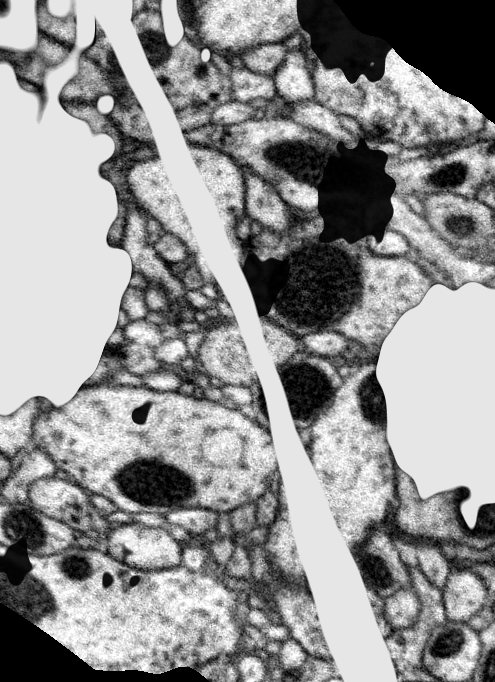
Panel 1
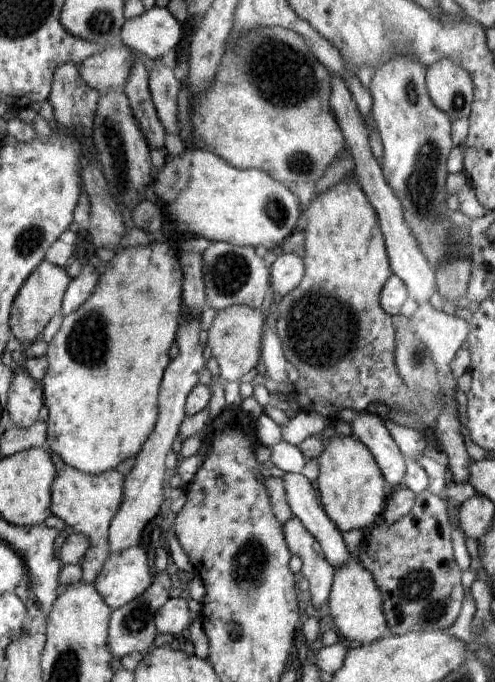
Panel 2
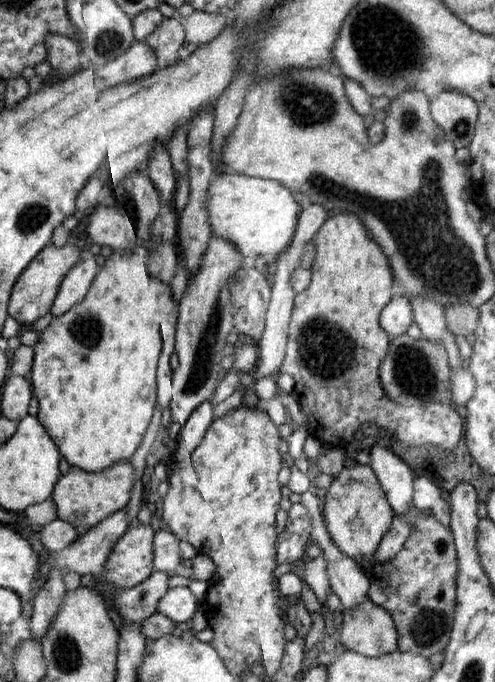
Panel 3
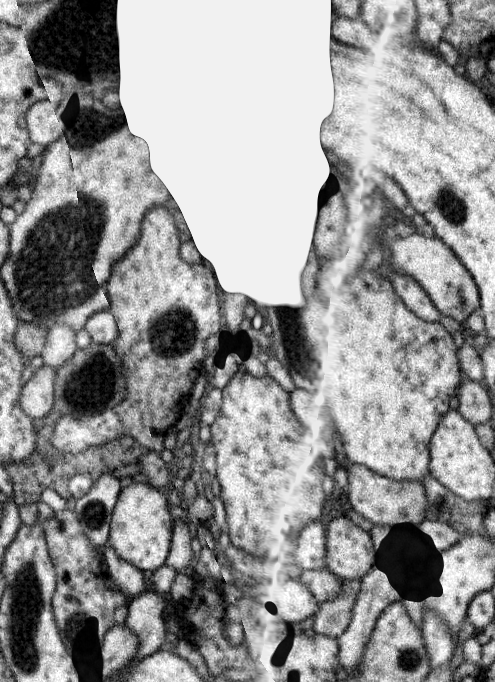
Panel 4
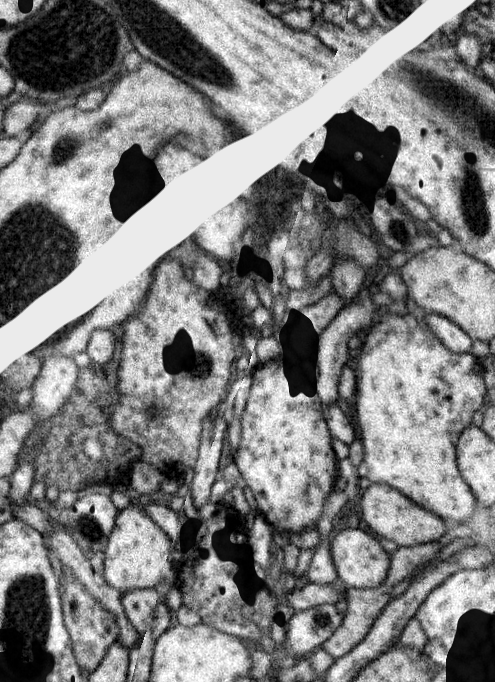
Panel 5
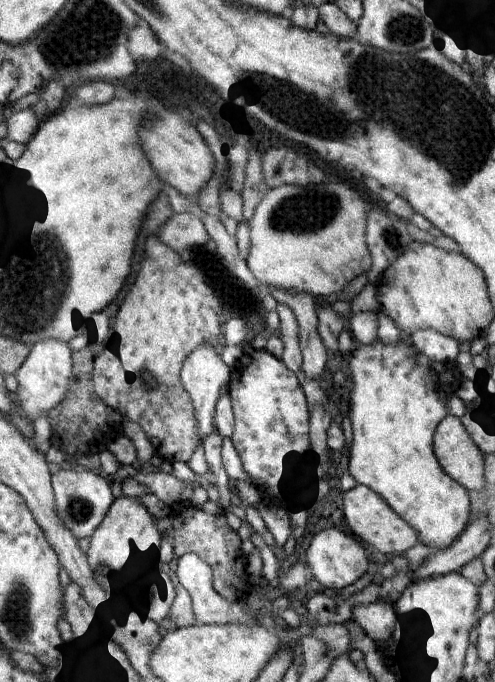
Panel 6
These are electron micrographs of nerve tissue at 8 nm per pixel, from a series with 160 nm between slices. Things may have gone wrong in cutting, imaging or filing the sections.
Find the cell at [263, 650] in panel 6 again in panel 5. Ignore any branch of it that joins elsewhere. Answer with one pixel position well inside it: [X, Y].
[187, 663]

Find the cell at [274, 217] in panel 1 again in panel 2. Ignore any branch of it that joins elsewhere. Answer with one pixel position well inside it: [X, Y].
[368, 430]

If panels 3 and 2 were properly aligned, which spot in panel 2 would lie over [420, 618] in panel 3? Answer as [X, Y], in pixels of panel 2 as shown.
[415, 602]

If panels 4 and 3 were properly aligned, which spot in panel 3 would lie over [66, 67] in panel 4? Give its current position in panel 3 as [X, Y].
[427, 87]

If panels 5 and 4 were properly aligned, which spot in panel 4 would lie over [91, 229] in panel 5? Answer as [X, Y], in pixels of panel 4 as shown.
[104, 224]

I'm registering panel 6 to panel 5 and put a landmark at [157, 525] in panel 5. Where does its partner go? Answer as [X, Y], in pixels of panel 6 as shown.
[153, 498]

